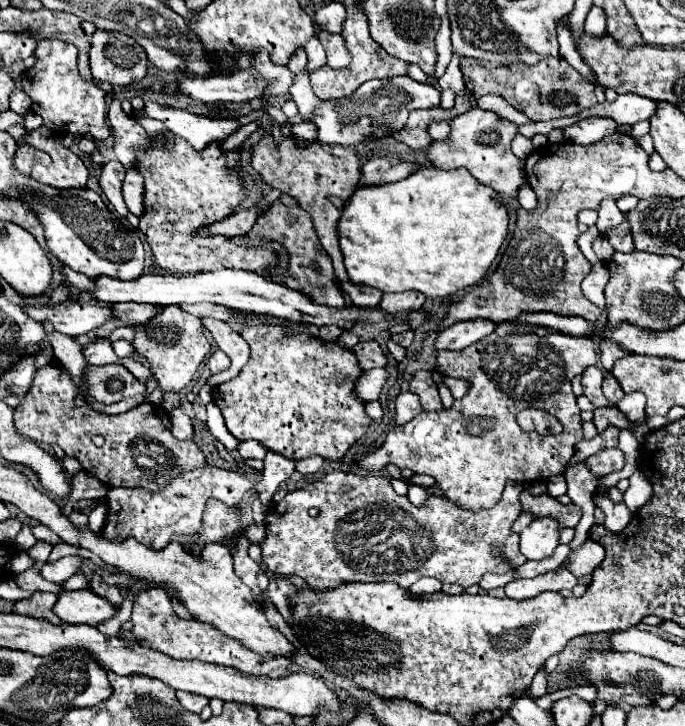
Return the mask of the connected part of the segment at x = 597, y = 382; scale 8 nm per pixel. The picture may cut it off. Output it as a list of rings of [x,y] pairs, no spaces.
[[[589,366],[581,376],[583,376],[583,380],[581,380],[581,384],[583,384],[583,394],[585,394],[597,408],[601,408],[601,406],[613,406],[613,404],[607,402],[607,398],[603,398],[603,392],[601,392],[603,374],[601,374],[601,370],[599,370],[597,366]]]

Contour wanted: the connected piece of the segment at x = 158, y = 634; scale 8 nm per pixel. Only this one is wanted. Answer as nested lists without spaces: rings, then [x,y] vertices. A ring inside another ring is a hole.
[[[147,590],[143,594],[137,594],[135,604],[133,604],[133,638],[139,644],[145,644],[149,648],[155,648],[159,652],[169,654],[171,658],[179,660],[201,660],[201,662],[211,662],[211,664],[221,664],[221,666],[233,666],[243,674],[257,674],[257,676],[273,676],[281,678],[289,670],[289,660],[285,656],[263,656],[247,650],[243,644],[233,642],[225,634],[219,634],[217,630],[211,630],[211,626],[199,626],[195,620],[183,620],[175,614],[173,602],[167,592],[159,590]]]

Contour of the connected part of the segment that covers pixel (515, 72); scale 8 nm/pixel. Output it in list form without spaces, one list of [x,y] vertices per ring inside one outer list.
[[[545,56],[539,64],[527,66],[523,62],[517,64],[499,64],[499,62],[487,62],[477,58],[461,58],[461,72],[465,76],[465,90],[479,98],[487,94],[499,94],[503,96],[513,108],[529,116],[533,122],[537,120],[551,120],[559,118],[565,110],[569,110],[569,116],[577,114],[579,110],[593,106],[597,102],[593,94],[593,84],[587,82],[575,68],[561,66],[561,58]]]

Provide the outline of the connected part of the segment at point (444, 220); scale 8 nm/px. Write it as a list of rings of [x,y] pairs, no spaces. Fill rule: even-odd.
[[[421,168],[417,172],[413,172],[411,176],[407,176],[401,182],[393,182],[393,184],[383,184],[383,186],[375,186],[375,188],[357,188],[353,192],[353,196],[349,198],[349,202],[345,204],[345,210],[341,212],[341,220],[339,220],[339,244],[341,244],[341,252],[345,258],[345,268],[347,274],[351,278],[351,282],[355,284],[367,284],[373,288],[379,288],[381,292],[405,292],[405,290],[417,290],[429,298],[449,298],[459,290],[471,288],[475,286],[479,280],[485,278],[487,270],[491,268],[493,260],[499,254],[501,244],[507,238],[509,232],[509,214],[503,202],[497,200],[497,192],[479,184],[471,172],[467,168],[459,168],[453,172],[445,172],[445,170],[437,170],[437,168]]]

